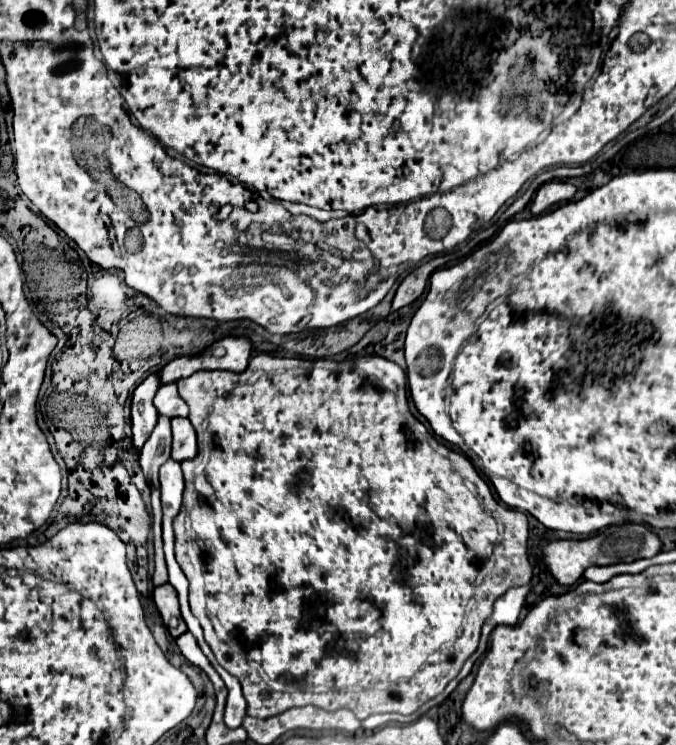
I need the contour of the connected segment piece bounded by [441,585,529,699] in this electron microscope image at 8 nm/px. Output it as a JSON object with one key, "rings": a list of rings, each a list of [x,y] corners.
{"rings":[[[527,585],[527,587],[513,587],[513,589],[509,589],[503,597],[499,597],[499,599],[495,601],[493,613],[491,613],[491,617],[489,617],[489,619],[485,621],[485,625],[483,625],[483,633],[481,633],[479,649],[467,659],[467,663],[463,665],[463,671],[459,673],[459,677],[455,677],[455,679],[449,683],[449,687],[447,687],[447,691],[441,695],[441,699],[447,699],[447,697],[449,697],[449,693],[455,689],[455,685],[457,685],[457,683],[471,671],[473,663],[485,653],[491,631],[493,631],[497,625],[515,625],[515,623],[517,623],[527,593],[529,593],[529,585]]]}

